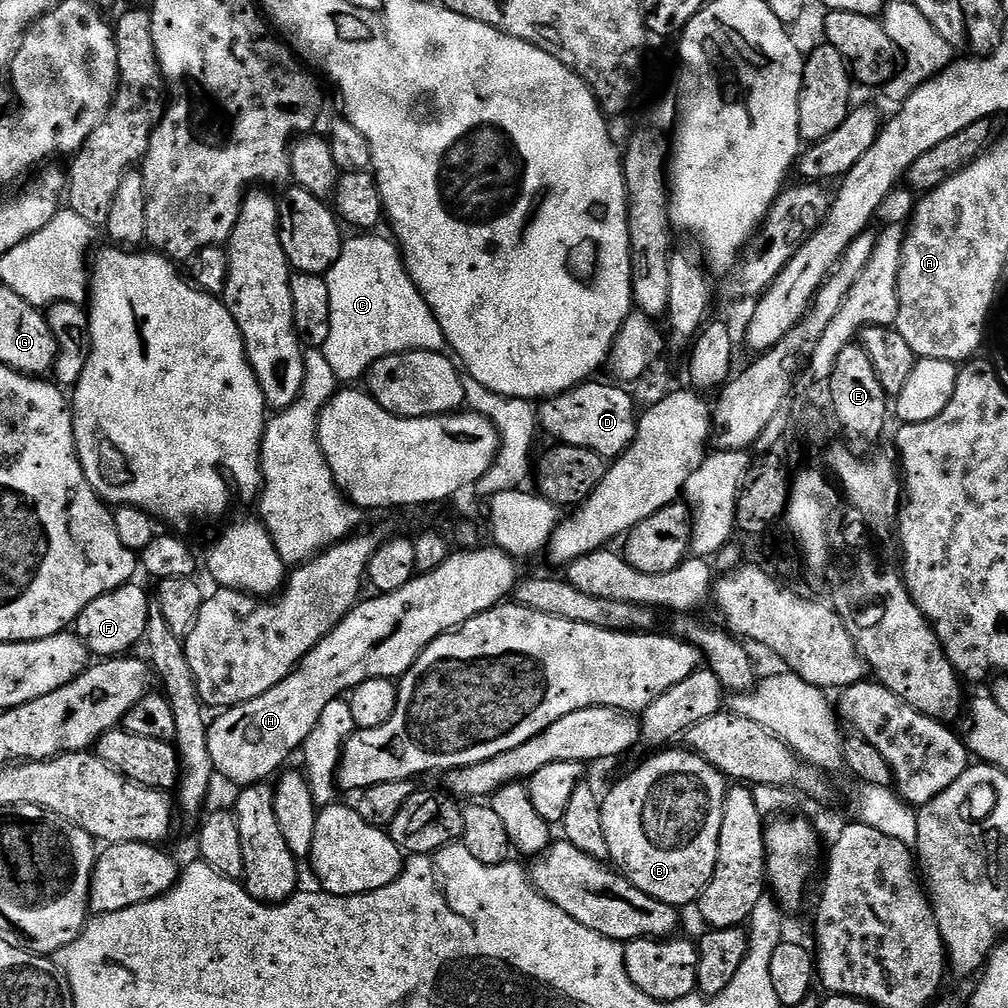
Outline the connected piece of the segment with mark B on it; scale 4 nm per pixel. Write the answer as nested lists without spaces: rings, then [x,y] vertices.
[[[680,746],[671,747],[669,750],[660,750],[649,758],[645,764],[640,764],[629,776],[624,776],[608,793],[603,793],[600,809],[602,810],[602,830],[606,830],[606,848],[611,863],[622,873],[628,881],[642,894],[650,894],[658,902],[666,902],[677,910],[684,910],[687,904],[695,905],[700,896],[704,893],[704,888],[710,882],[710,878],[716,869],[718,862],[718,846],[720,845],[720,835],[722,834],[722,818],[724,817],[724,795],[728,793],[729,785],[726,778],[714,766],[710,766],[708,760],[696,755],[691,750],[685,750]]]

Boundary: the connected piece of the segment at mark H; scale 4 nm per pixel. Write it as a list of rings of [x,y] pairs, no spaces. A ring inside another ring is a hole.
[[[495,546],[456,550],[438,570],[413,576],[402,590],[361,599],[278,686],[250,702],[221,711],[217,715],[220,717],[209,723],[208,745],[213,769],[235,786],[258,784],[275,777],[287,765],[284,763],[292,752],[303,749],[322,710],[330,702],[351,693],[362,682],[404,676],[430,642],[511,597],[518,583],[516,564],[513,557]]]

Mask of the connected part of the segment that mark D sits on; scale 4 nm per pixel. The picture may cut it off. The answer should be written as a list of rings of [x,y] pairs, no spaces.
[[[585,382],[577,388],[566,390],[557,396],[549,396],[538,408],[538,424],[553,436],[553,441],[578,446],[579,448],[589,448],[594,450],[605,462],[615,461],[617,457],[623,455],[635,440],[638,409],[632,401],[632,396],[627,387],[617,386],[615,383],[596,384],[597,382]]]

